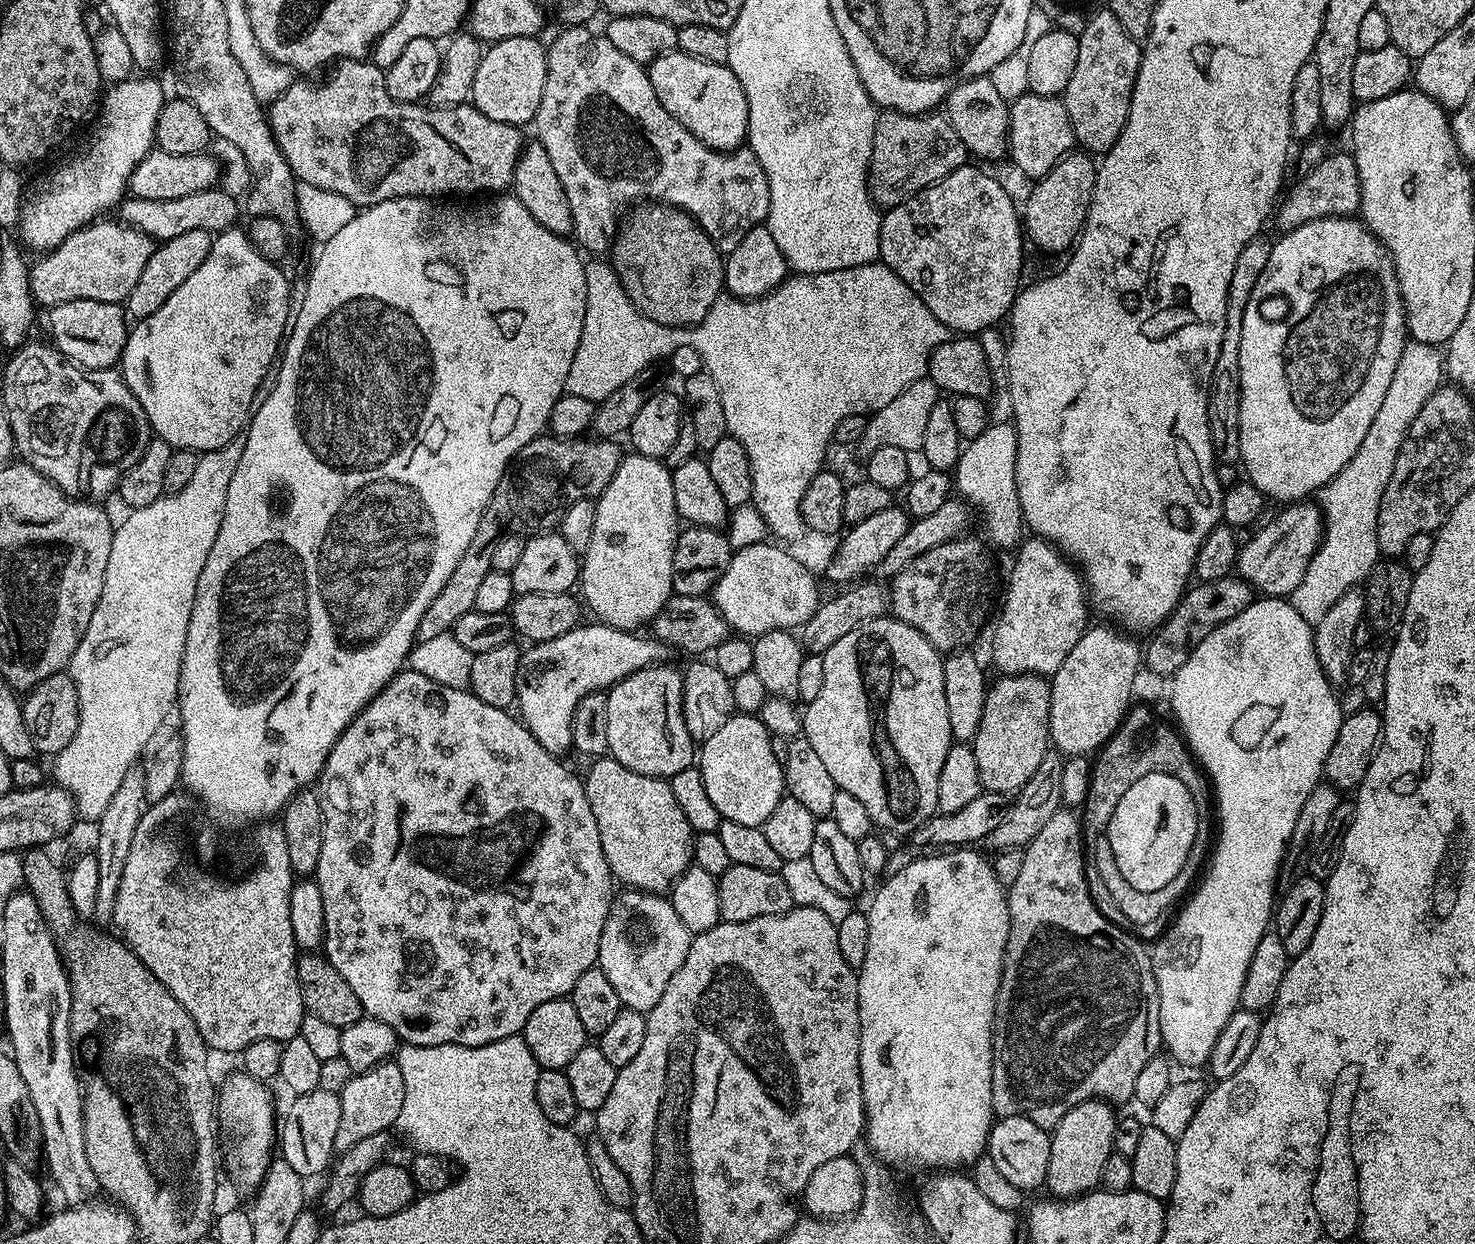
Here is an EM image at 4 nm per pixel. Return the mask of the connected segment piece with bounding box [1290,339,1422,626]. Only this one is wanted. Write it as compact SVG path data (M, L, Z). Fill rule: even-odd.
M1409 339L1402 350L1402 358L1398 358L1398 367L1394 369L1394 378L1390 381L1390 387L1386 389L1386 398L1382 398L1382 407L1378 414L1374 414L1374 422L1366 438L1362 438L1362 446L1358 446L1358 454L1342 466L1342 470L1333 480L1318 493L1318 507L1324 517L1324 539L1320 542L1320 549L1314 554L1310 566L1306 566L1306 574L1302 582L1292 591L1290 603L1302 618L1310 625L1316 625L1346 594L1350 589L1363 585L1372 573L1377 561L1381 559L1380 547L1378 546L1378 510L1382 502L1382 494L1390 482L1390 474L1394 474L1394 462L1398 458L1398 450L1404 439L1408 437L1410 426L1414 418L1418 418L1418 410L1422 410L1420 404L1420 374L1422 374L1422 342Z

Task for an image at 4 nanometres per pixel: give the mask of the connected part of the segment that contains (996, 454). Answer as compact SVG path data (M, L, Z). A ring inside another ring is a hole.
M992 422L978 438L967 441L960 449L954 469L954 488L973 509L980 511L980 520L988 531L987 539L1000 548L1015 549L1026 532L1016 485L1018 434L1015 423Z

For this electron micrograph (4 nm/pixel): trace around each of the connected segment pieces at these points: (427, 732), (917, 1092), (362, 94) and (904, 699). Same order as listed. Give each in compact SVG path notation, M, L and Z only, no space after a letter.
M401 670L385 688L378 693L372 701L359 712L343 734L334 742L330 754L324 763L324 770L318 777L318 795L324 811L324 833L322 834L322 854L318 854L318 866L314 873L316 885L322 890L322 906L324 907L324 943L323 955L346 978L350 990L358 994L358 1002L362 1002L365 1013L371 1019L386 1022L397 1034L404 1044L414 1046L442 1046L443 1044L457 1044L458 1046L486 1046L490 1042L498 1042L502 1038L519 1036L526 1026L526 1018L542 1006L542 1002L550 1002L567 997L574 990L574 982L586 974L586 970L597 967L600 959L600 943L602 942L602 926L608 921L608 911L612 905L614 895L614 877L610 866L606 862L606 854L602 854L602 838L598 838L598 822L594 822L594 810L590 810L590 802L586 798L583 779L575 776L564 765L563 759L557 758L551 752L547 752L536 741L534 734L530 734L528 727L522 723L511 711L489 706L482 702L468 688L455 688L454 686L442 686L442 682L434 682L434 678L426 678L426 674L418 674L411 670Z
M957 846L951 850L940 850L935 854L924 854L921 860L912 860L905 868L900 868L880 889L872 900L872 905L866 908L870 922L870 946L866 946L866 962L858 969L856 981L858 982L858 1014L860 1015L860 1073L862 1074L862 1094L864 1095L864 1119L866 1121L866 1144L872 1147L871 1155L875 1159L889 1165L905 1164L908 1168L928 1168L924 1170L956 1170L965 1164L971 1166L976 1163L979 1156L985 1155L988 1147L988 1135L994 1123L992 1111L992 1023L996 1013L996 999L1000 989L1000 979L1004 969L1004 951L1010 934L1010 910L1008 909L1008 893L1005 885L998 882L992 869L992 860L976 852L972 846Z
M364 58L339 61L332 70L332 77L321 84L311 84L308 78L297 79L266 108L274 138L299 183L318 186L318 190L334 190L334 194L350 198L357 206L399 196L472 198L475 192L500 194L511 189L514 166L526 143L517 125L494 122L494 118L486 118L468 102L433 107L424 102L407 104L390 98L384 81L385 69Z
M882 615L877 620L867 620L862 626L850 630L843 638L838 638L830 650L822 653L824 658L825 679L822 691L814 702L806 705L802 712L802 735L808 739L820 755L822 766L830 778L834 778L837 789L848 796L853 796L864 807L864 812L880 828L892 832L895 828L905 828L905 833L912 833L923 821L937 815L938 809L938 778L942 775L942 762L946 762L946 754L953 744L950 730L950 713L946 711L946 682L944 681L944 656L918 630L907 627L900 620Z

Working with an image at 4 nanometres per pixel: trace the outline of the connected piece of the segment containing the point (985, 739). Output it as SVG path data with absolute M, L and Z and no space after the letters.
M1017 672L1004 674L1001 680L992 680L986 694L986 706L982 710L982 722L978 722L978 734L970 741L974 750L974 758L978 762L981 789L990 792L1006 792L1015 794L1019 792L1030 778L1034 778L1034 770L1044 761L1050 751L1050 694L1051 683L1045 677L1034 672Z

